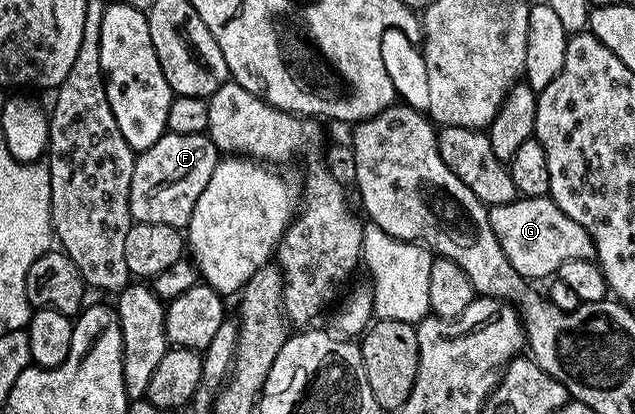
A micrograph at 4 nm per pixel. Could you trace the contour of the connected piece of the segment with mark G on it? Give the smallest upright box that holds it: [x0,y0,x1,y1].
[488,196,594,279]

